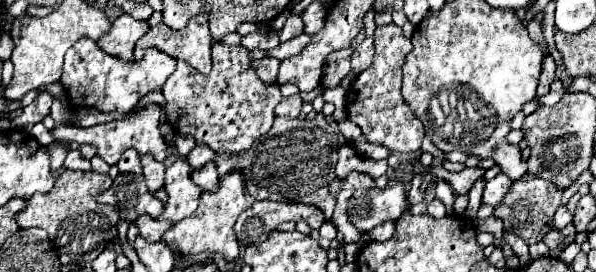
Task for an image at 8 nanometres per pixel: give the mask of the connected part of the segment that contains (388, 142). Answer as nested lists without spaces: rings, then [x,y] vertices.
[[[395,24],[377,26],[373,32],[375,40],[375,58],[373,64],[363,70],[347,92],[347,116],[353,124],[357,124],[363,130],[363,136],[373,142],[387,146],[389,150],[397,152],[419,152],[425,128],[421,120],[413,114],[413,110],[405,104],[401,96],[401,66],[405,62],[405,56],[411,52],[411,40],[403,36],[403,30]]]

